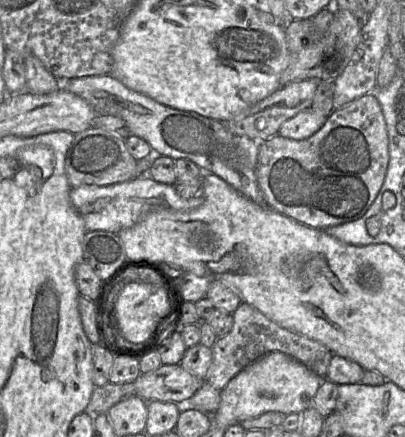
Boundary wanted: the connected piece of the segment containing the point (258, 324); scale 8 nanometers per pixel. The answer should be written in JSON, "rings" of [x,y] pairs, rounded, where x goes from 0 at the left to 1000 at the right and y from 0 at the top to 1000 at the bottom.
{"rings":[[[598,691],[575,716],[570,755],[541,771],[523,794],[523,826],[506,872],[546,895],[598,844],[672,803],[704,808],[798,865],[822,817],[795,785],[694,748],[625,700]]]}

